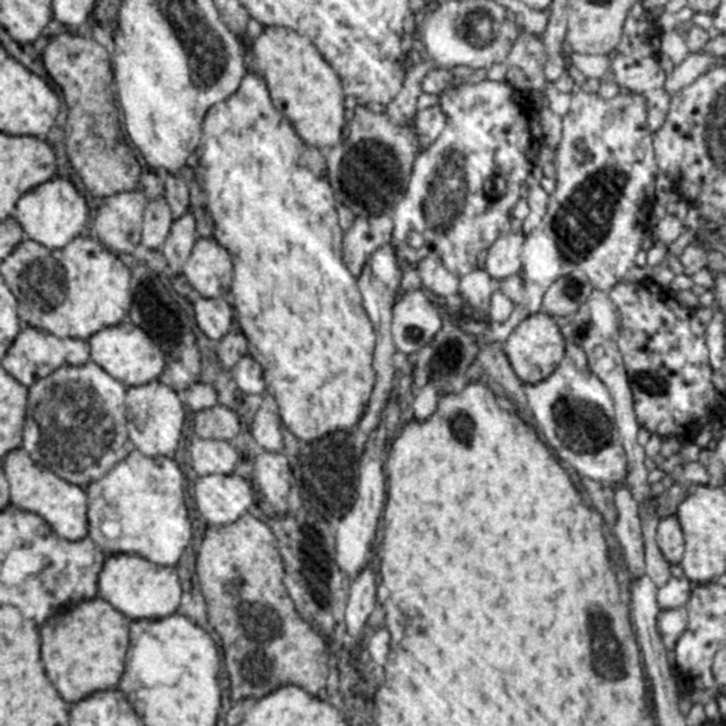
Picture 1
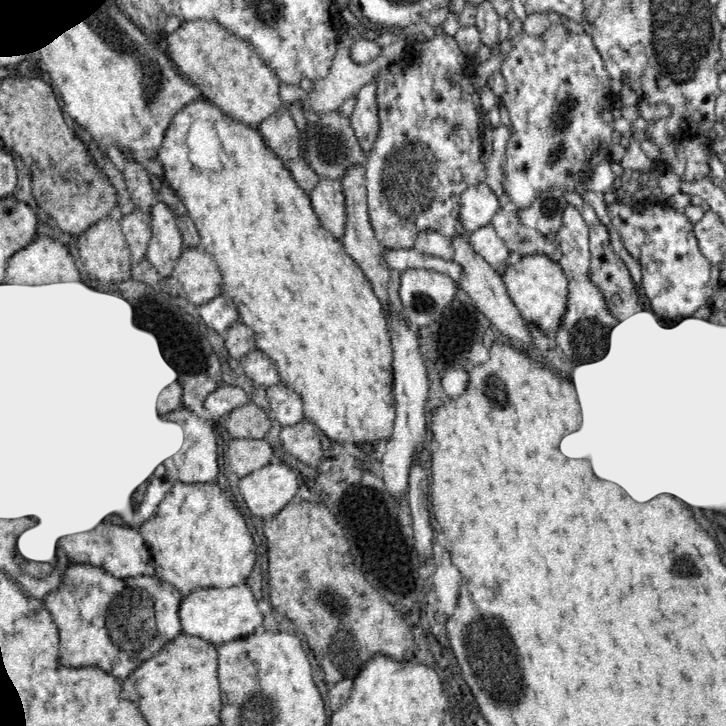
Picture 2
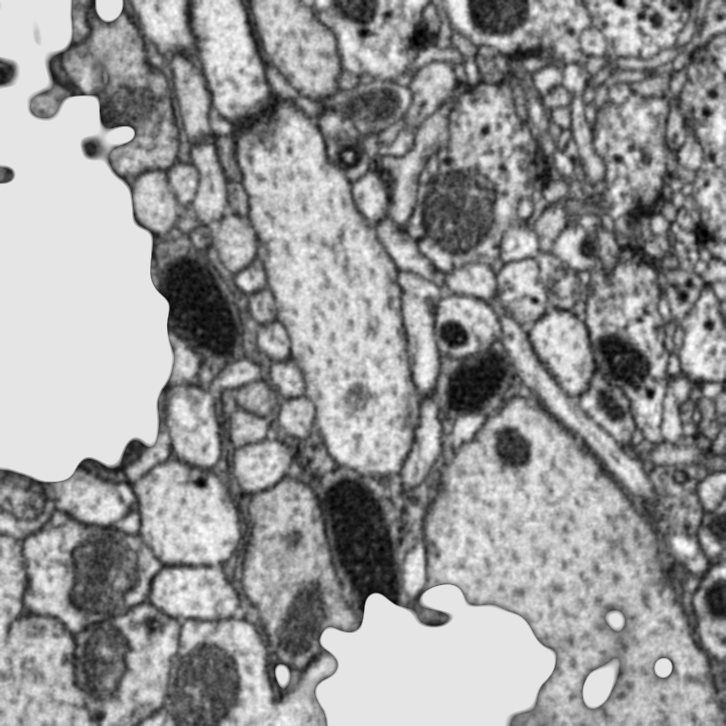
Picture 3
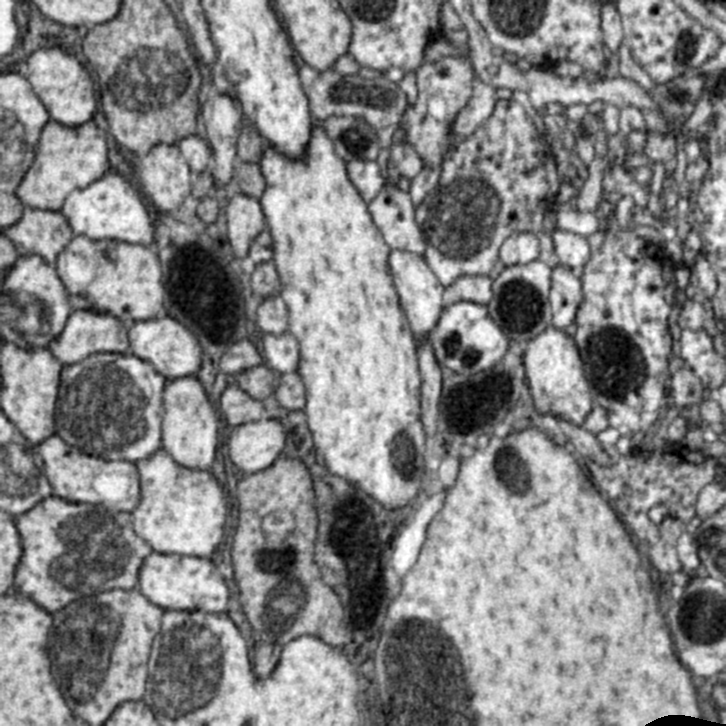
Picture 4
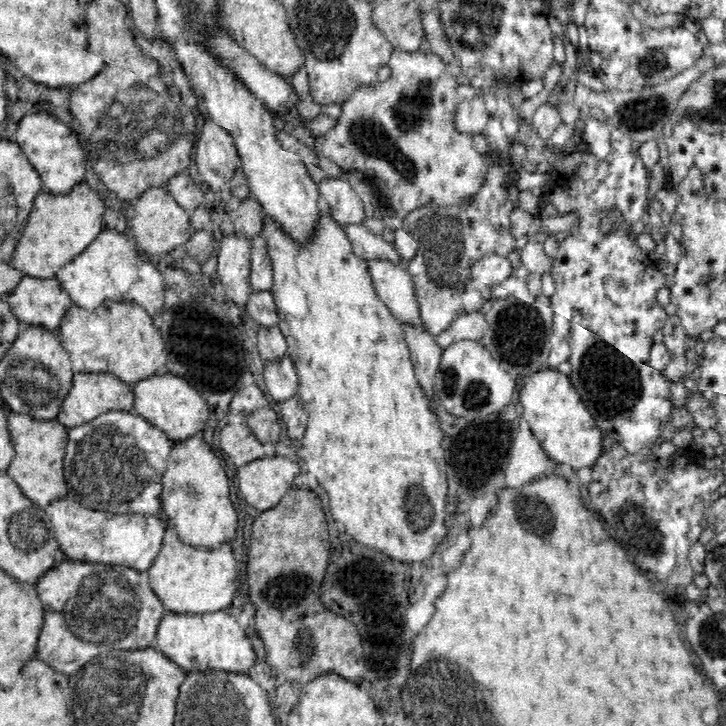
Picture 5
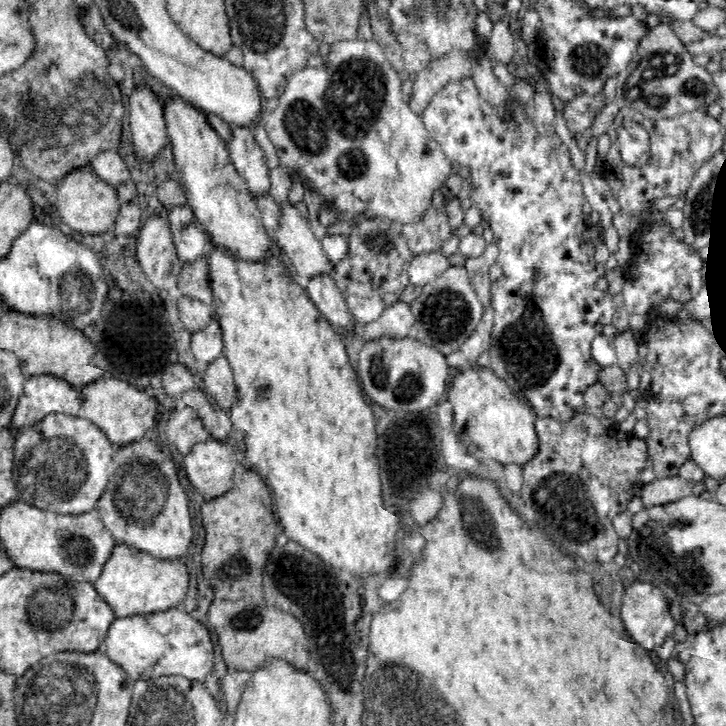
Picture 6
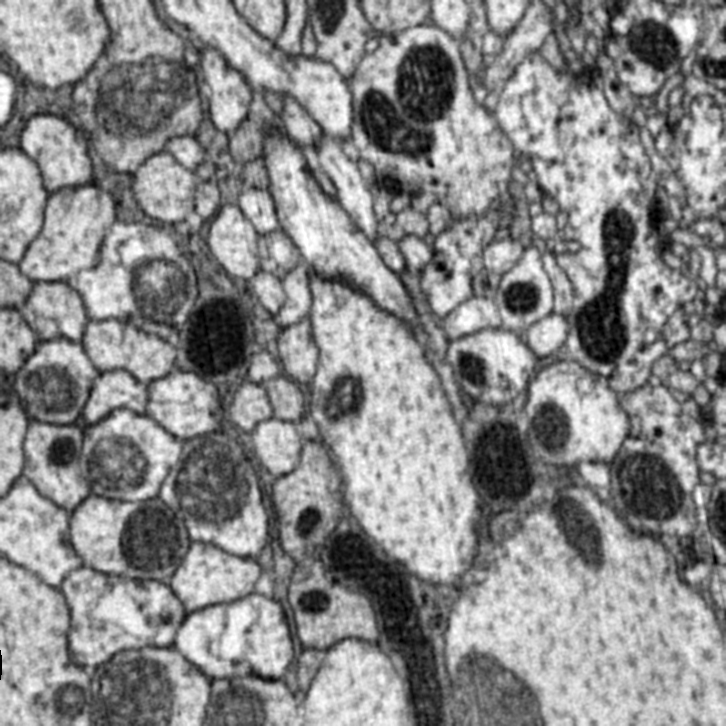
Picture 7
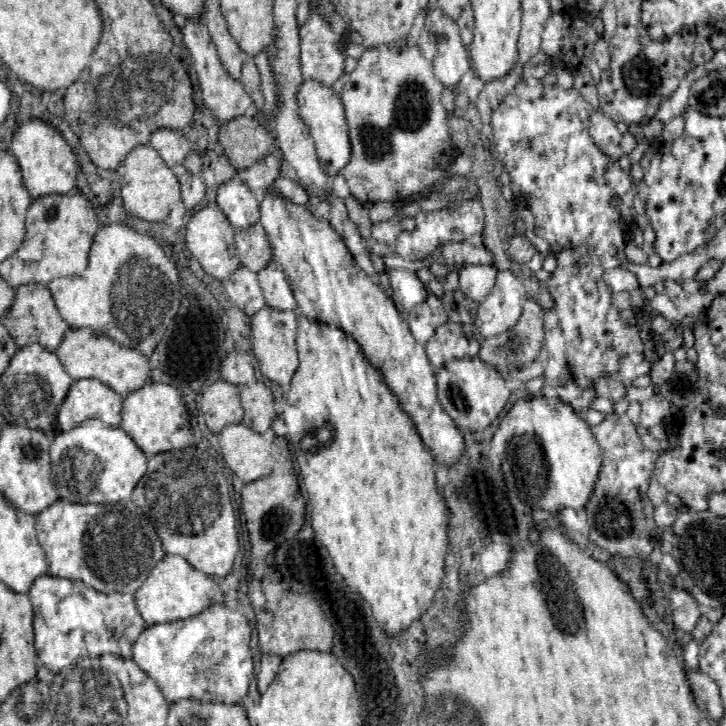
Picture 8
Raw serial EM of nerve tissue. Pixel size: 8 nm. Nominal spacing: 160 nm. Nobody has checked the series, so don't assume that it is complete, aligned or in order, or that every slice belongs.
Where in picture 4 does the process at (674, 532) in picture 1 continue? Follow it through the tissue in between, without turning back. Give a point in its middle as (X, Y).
(712, 497)

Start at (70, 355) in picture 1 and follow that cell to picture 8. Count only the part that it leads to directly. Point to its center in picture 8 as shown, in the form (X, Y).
(88, 400)

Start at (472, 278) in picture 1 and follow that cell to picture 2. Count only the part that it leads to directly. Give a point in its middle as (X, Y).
(481, 282)

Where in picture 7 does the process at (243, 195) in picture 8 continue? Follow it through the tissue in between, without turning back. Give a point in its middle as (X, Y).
(258, 205)

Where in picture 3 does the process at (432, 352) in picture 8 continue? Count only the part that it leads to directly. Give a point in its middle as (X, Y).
(478, 280)

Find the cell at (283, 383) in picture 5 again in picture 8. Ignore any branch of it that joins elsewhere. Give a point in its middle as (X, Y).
(276, 290)

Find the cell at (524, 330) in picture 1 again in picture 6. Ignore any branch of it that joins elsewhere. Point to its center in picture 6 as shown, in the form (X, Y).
(494, 422)

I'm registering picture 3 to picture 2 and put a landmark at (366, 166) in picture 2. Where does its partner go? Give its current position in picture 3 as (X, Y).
(421, 177)

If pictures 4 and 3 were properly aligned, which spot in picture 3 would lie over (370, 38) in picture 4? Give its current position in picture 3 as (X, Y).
(351, 44)

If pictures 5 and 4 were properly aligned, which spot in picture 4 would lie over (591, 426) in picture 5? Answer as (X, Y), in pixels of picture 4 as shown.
(588, 401)

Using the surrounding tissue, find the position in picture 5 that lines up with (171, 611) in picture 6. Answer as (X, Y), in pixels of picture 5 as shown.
(226, 617)

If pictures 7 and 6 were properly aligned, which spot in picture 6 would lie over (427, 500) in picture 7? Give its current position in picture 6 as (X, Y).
(361, 521)

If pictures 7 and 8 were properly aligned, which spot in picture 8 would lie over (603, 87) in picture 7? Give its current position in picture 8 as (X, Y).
(588, 114)

